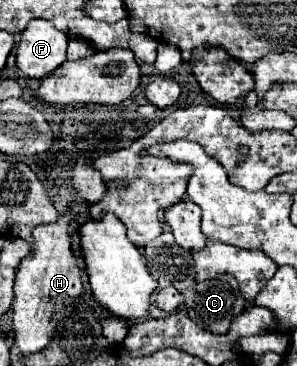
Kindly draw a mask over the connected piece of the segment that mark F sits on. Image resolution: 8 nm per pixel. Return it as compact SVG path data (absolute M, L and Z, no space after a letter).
M31 20L17 46L17 68L29 78L45 78L67 58L67 36L47 20Z

